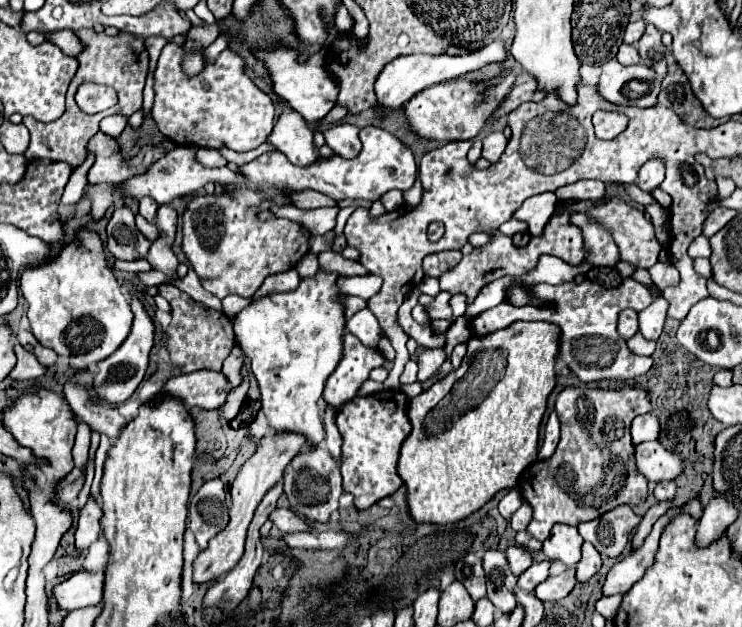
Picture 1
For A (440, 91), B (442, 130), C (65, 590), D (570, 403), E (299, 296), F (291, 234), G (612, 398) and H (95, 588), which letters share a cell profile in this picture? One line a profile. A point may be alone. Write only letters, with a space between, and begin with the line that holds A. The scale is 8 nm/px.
A B
C H
D G
E
F

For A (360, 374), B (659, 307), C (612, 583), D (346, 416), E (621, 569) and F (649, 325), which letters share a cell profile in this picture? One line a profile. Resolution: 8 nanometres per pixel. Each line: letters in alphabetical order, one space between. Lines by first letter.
A
B F
C E
D

